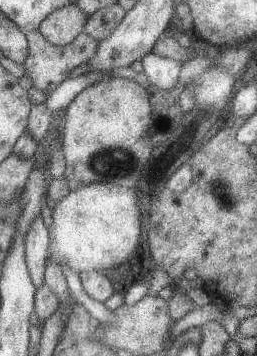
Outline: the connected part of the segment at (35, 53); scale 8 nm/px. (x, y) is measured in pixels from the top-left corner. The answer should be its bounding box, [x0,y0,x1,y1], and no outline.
[22,30,97,95]

